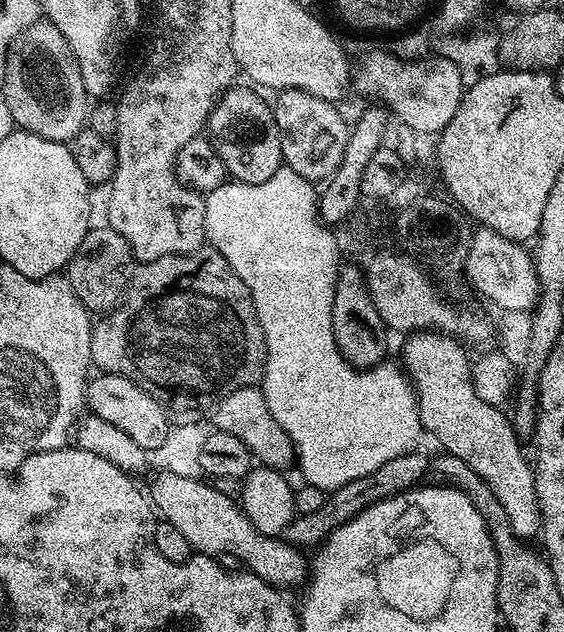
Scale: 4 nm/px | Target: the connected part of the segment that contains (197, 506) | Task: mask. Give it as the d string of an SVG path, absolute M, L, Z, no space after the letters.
M160 470L155 473L150 491L150 503L170 526L182 530L193 553L218 558L222 554L234 556L246 563L249 571L267 581L273 587L287 588L296 576L305 575L306 556L303 551L285 539L262 534L245 516L239 503L220 494L211 483L194 477L179 477L178 474Z

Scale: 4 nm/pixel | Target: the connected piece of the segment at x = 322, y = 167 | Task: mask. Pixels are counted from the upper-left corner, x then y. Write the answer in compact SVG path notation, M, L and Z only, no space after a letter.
M285 88L277 96L280 97L274 100L274 111L280 131L283 163L303 180L327 181L336 174L343 160L350 131L349 121L340 117L336 109L339 107L333 101L303 92L301 88Z

